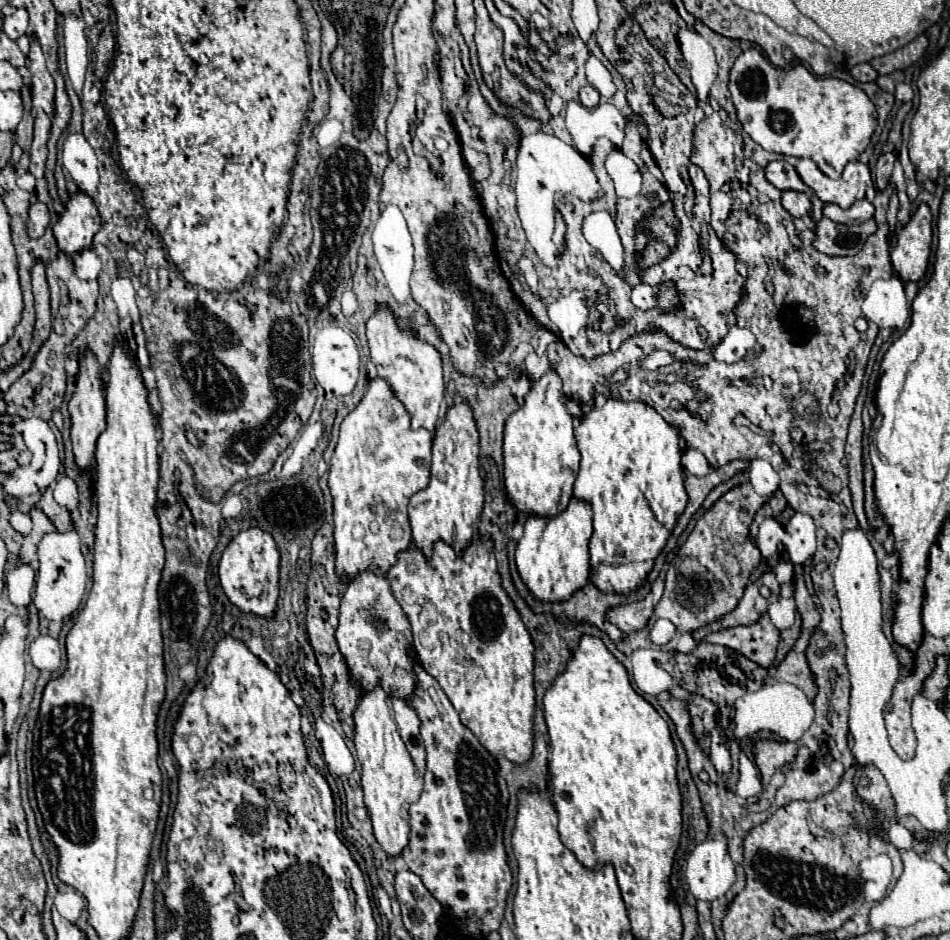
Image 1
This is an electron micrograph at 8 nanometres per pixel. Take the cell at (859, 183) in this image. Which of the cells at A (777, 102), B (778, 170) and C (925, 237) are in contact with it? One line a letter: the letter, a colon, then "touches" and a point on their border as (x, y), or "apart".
A: touches (823, 171)
B: touches (801, 178)
C: apart

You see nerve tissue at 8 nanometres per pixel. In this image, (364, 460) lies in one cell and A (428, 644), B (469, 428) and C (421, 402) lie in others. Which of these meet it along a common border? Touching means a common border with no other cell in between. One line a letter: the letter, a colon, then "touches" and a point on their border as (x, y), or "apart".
A: touches (397, 559)
B: touches (418, 491)
C: touches (403, 405)

